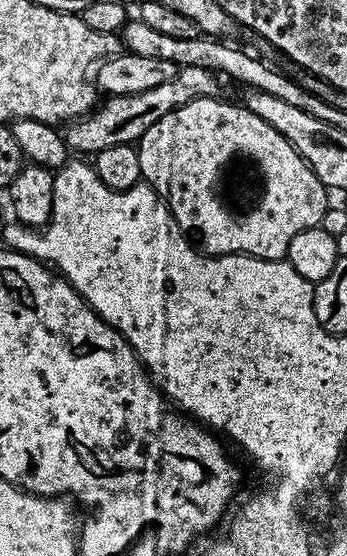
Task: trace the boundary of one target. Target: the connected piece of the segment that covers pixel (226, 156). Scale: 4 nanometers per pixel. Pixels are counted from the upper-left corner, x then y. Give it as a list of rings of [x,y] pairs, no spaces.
[[[224,98],[195,100],[154,122],[138,141],[142,177],[160,197],[166,197],[168,209],[180,231],[205,253],[283,260],[294,234],[302,234],[302,230],[319,225],[322,214],[330,207],[330,192],[274,126],[236,104],[227,104]]]

